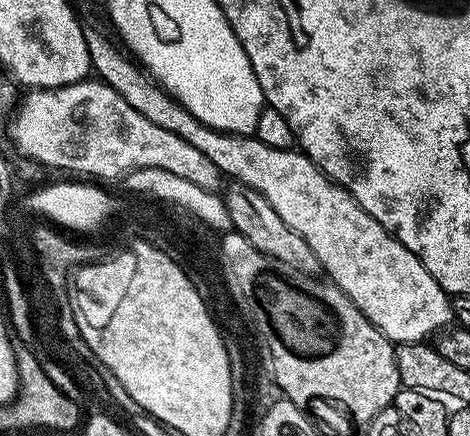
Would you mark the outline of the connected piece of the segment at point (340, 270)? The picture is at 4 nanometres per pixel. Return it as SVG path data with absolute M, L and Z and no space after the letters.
M90 22L84 24L84 37L92 63L91 71L122 94L142 118L150 118L154 126L162 126L162 130L186 138L186 142L202 150L202 154L206 154L225 177L232 176L228 178L235 183L258 190L258 194L278 210L278 218L282 218L290 230L306 238L306 246L314 250L323 275L348 295L350 302L362 310L364 317L387 340L397 345L419 344L453 323L453 301L449 293L438 286L424 263L370 218L351 194L342 185L335 184L303 151L295 147L266 146L266 142L256 139L255 135L220 132L206 126L172 99L119 47L116 49Z

